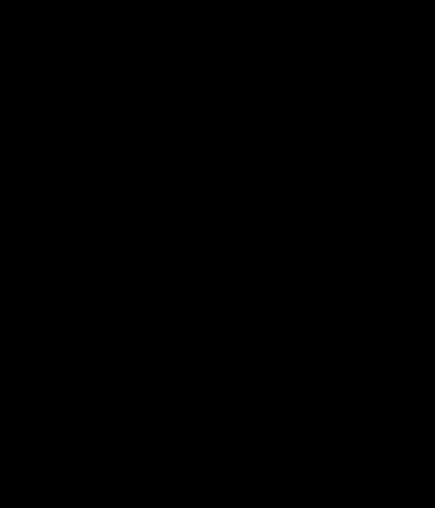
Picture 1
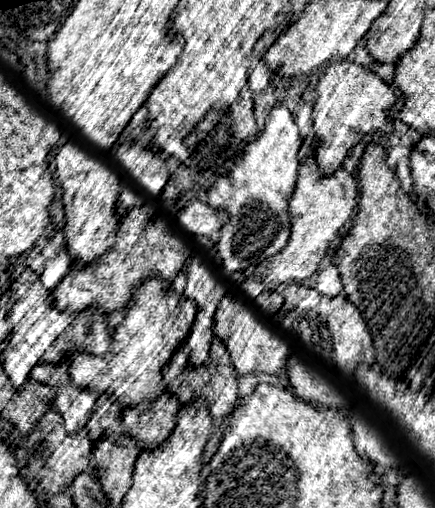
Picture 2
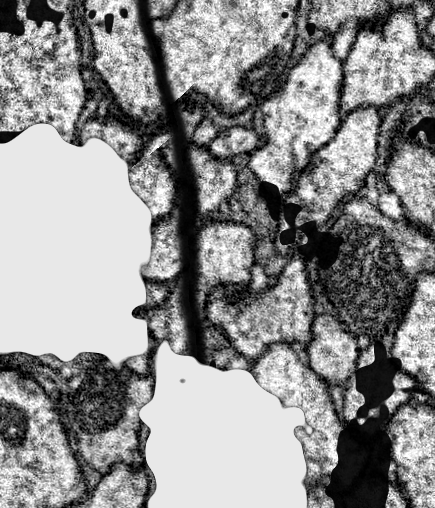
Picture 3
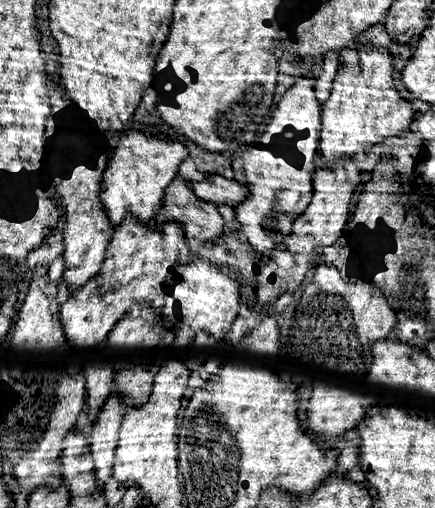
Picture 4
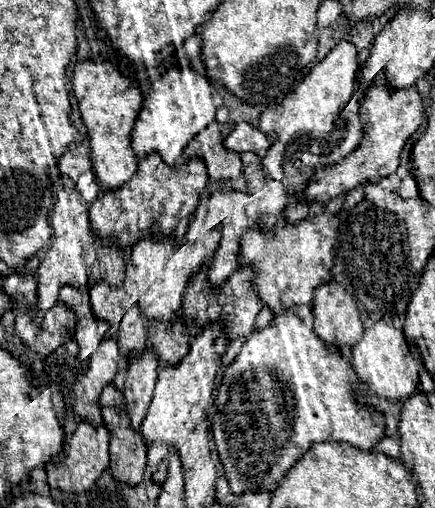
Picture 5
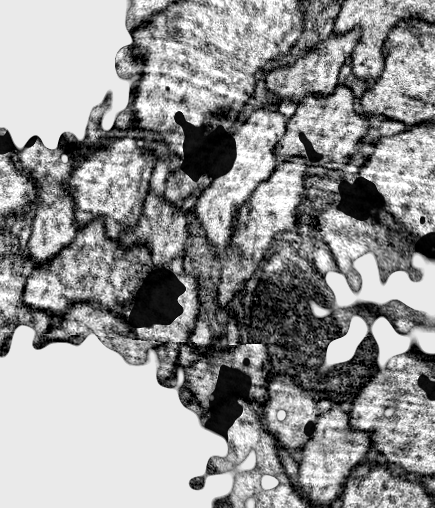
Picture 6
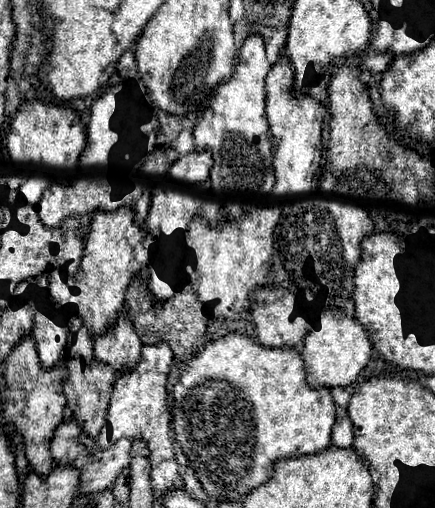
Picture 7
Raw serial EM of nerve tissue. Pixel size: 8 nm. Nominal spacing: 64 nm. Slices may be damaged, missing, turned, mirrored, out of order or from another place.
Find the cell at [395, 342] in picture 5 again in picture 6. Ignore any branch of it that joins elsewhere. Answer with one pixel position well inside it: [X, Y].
[333, 452]

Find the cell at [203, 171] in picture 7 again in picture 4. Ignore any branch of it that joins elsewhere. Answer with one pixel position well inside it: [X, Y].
[217, 188]

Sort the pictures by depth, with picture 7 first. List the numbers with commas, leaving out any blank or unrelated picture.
7, 2, 5, 4, 3, 6

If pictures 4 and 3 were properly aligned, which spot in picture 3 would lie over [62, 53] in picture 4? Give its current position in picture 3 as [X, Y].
[101, 45]

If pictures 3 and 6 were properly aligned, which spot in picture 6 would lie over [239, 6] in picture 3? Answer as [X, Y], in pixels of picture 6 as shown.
[231, 27]

